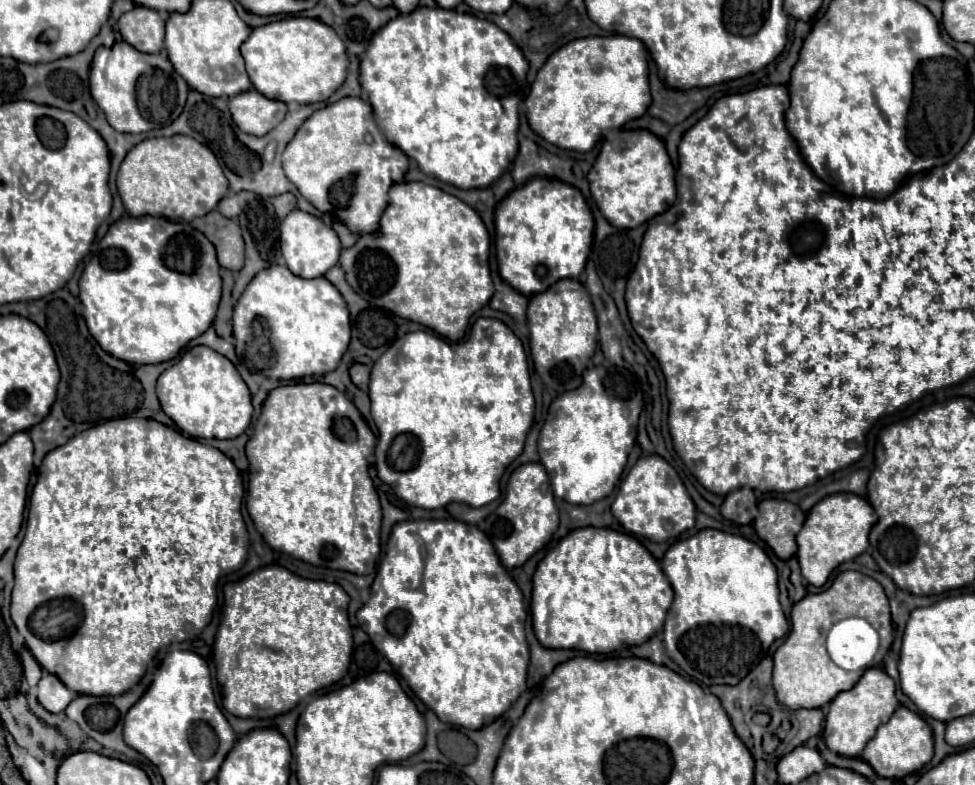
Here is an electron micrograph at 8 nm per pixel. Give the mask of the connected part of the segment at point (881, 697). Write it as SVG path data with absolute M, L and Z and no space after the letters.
M867 668L851 690L837 694L837 698L829 704L823 728L823 740L827 748L839 756L857 758L867 742L875 736L877 728L891 718L897 706L899 702L895 698L895 682L885 674L885 670Z

